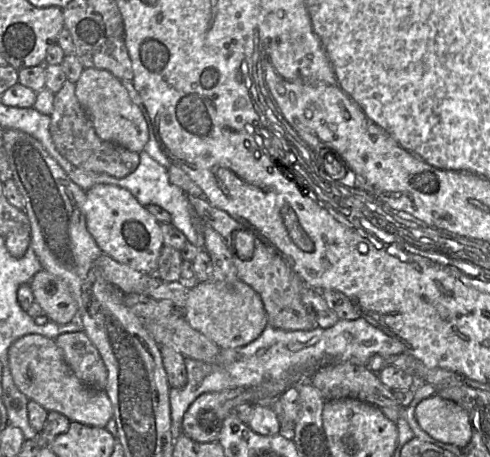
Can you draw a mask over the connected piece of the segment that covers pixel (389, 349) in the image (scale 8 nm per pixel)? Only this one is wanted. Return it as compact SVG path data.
M361 317L356 320L338 320L332 327L315 327L312 330L281 330L267 325L262 333L249 344L232 349L221 349L216 360L213 362L202 362L185 357L187 384L183 388L171 388L169 392L173 440L175 441L182 433L182 422L186 411L204 393L220 392L242 386L257 386L264 381L280 377L295 366L306 366L306 369L311 369L311 374L313 374L317 369L326 365L350 362L368 365L371 370L377 373L382 367L387 366L382 364L382 357L398 355L404 352L405 346L400 340Z

